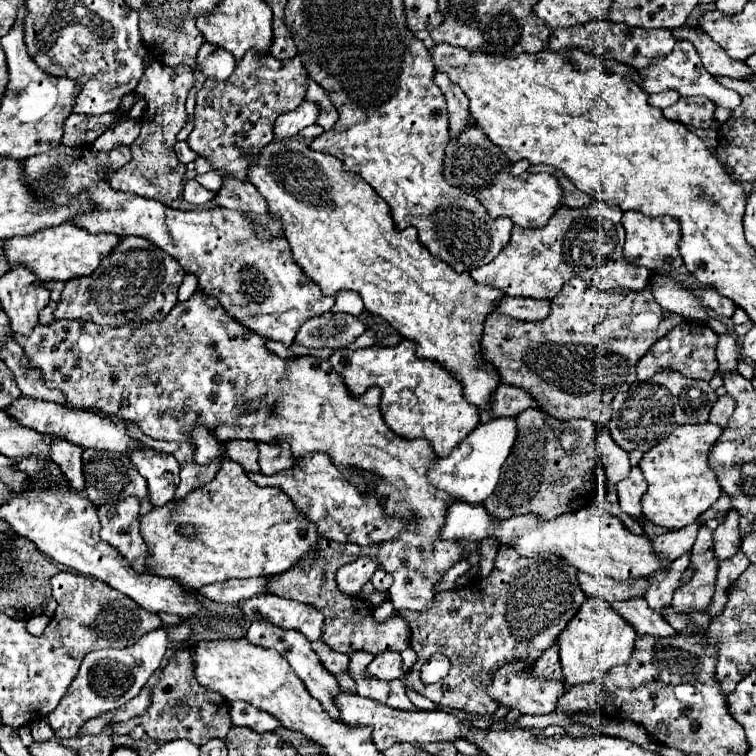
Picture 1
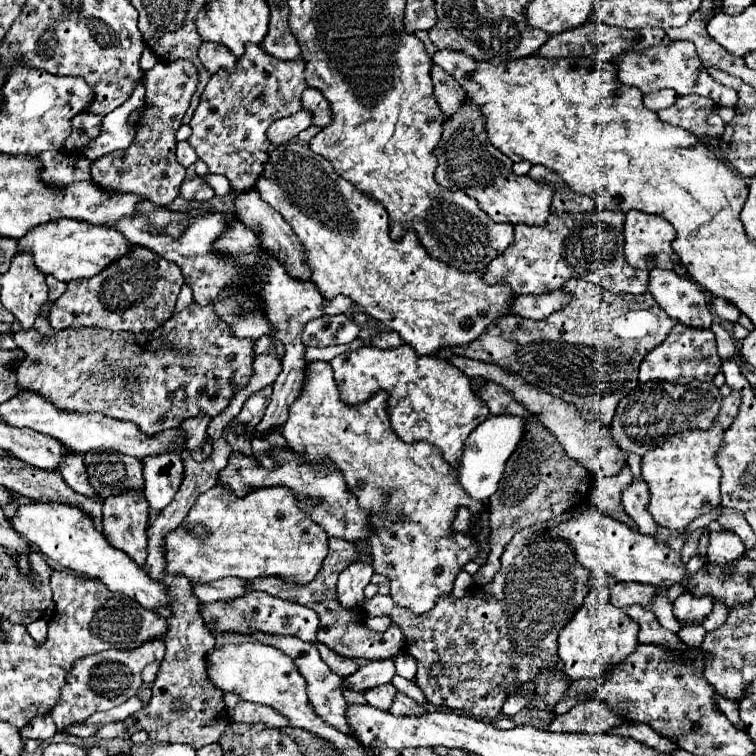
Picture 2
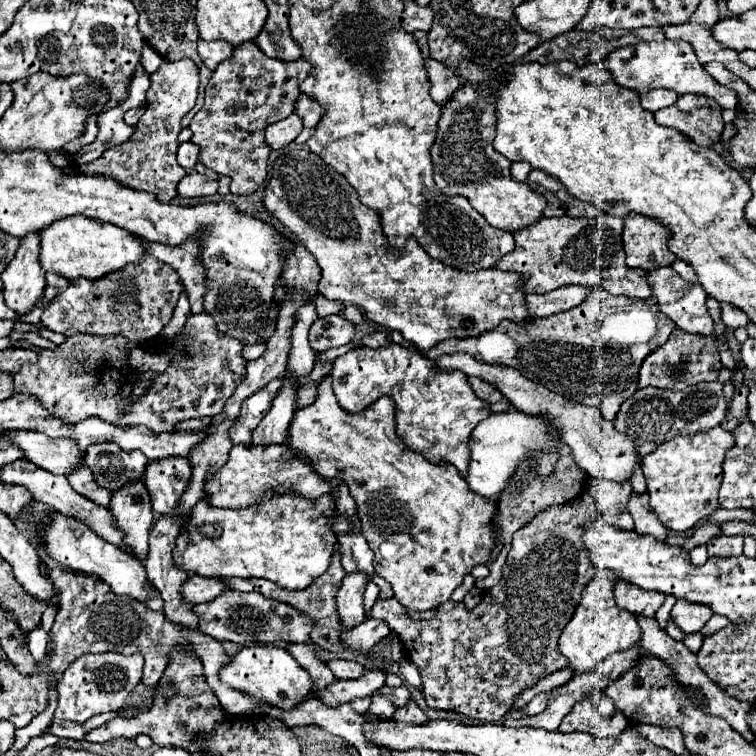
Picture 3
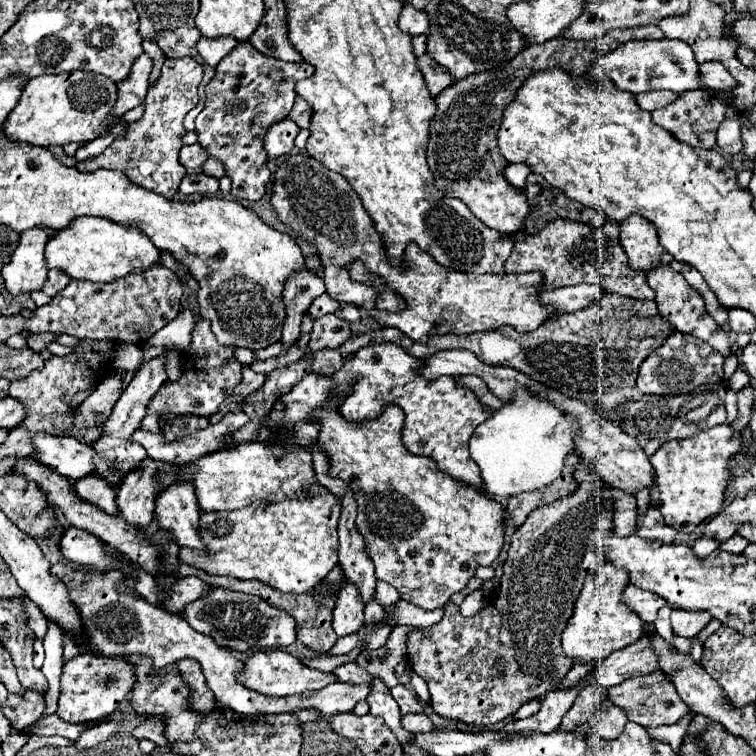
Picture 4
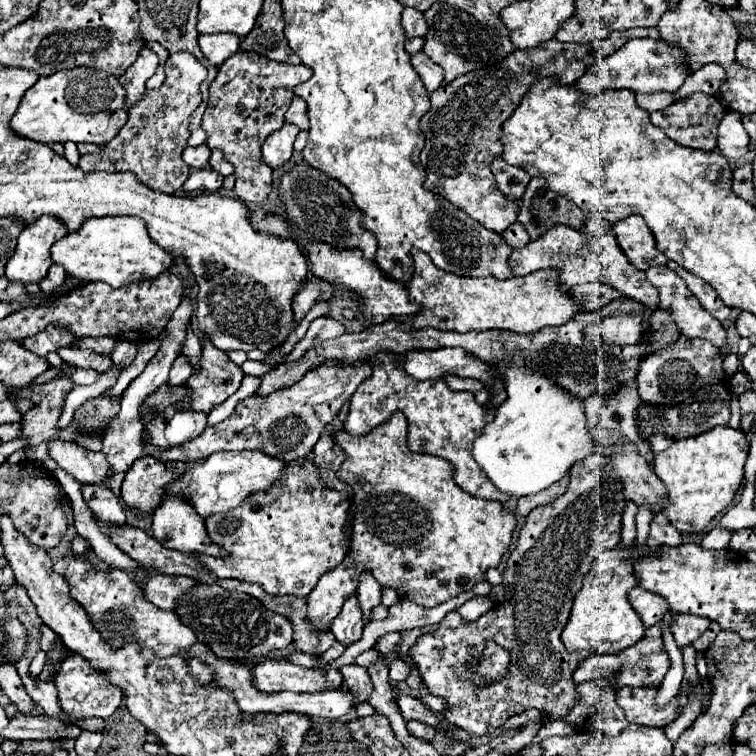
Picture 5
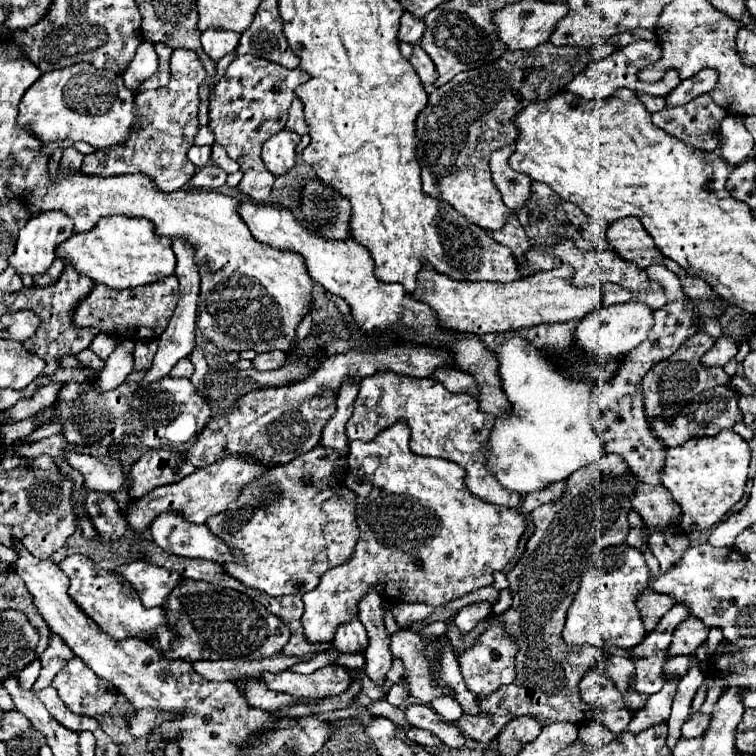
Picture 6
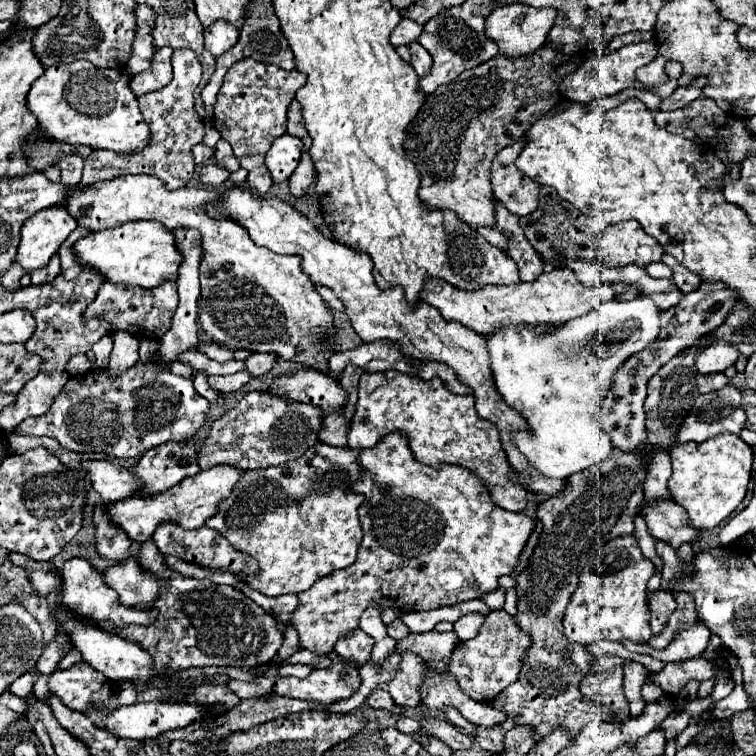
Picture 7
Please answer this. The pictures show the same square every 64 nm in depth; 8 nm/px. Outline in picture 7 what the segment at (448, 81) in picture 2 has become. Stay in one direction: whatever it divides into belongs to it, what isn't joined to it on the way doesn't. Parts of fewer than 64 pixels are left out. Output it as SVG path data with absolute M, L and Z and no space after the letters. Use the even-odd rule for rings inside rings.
M418 42L410 44L410 52L412 52L412 60L410 60L410 64L414 66L416 74L418 74L420 78L426 76L426 74L430 72L430 68L432 68L432 56L430 56Z

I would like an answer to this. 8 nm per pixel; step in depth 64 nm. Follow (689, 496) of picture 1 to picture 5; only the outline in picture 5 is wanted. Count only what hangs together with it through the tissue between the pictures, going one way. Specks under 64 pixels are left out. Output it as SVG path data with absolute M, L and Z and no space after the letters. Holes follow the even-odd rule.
M716 426L698 436L690 436L684 440L676 440L670 448L654 456L654 472L664 482L668 496L660 500L660 512L670 520L670 524L678 532L700 532L704 530L718 514L722 514L728 506L732 506L738 488L744 478L744 462L748 456L748 438L744 432L734 430L730 426Z

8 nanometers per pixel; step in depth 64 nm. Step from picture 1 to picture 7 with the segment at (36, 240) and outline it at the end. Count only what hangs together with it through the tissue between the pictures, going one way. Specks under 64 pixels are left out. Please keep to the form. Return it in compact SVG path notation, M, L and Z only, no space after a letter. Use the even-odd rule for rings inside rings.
M134 220L114 228L90 232L88 236L76 240L72 250L76 252L76 258L82 266L98 272L106 282L142 288L154 288L164 280L176 280L176 272L182 260L174 246L174 234L164 232L164 226L152 220Z

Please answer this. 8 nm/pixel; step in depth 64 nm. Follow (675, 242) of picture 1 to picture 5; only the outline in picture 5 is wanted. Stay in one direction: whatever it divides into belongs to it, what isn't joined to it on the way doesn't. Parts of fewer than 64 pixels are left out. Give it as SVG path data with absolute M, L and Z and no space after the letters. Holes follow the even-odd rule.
M628 216L626 220L616 222L612 230L622 252L638 270L646 270L656 264L668 264L668 258L658 250L652 230L646 228L642 216Z

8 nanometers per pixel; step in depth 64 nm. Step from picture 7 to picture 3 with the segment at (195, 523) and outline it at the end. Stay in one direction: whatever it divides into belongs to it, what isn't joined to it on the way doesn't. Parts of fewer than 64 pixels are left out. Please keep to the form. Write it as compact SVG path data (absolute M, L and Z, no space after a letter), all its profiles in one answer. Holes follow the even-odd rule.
M286 444L274 446L234 446L230 450L228 462L208 478L206 494L212 506L220 508L244 508L257 504L258 496L268 490L278 490L281 494L285 489L293 489L305 498L318 498L322 494L336 496L338 484L316 474L308 462L300 458L300 454L292 452Z

